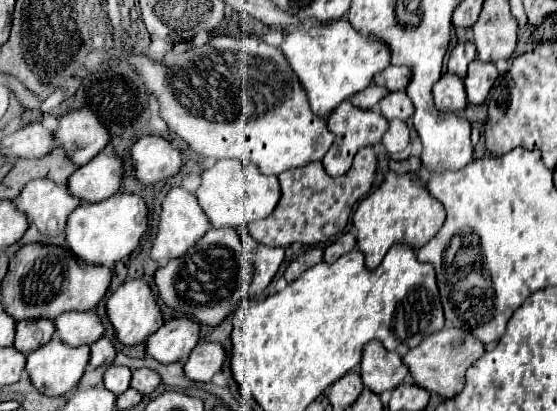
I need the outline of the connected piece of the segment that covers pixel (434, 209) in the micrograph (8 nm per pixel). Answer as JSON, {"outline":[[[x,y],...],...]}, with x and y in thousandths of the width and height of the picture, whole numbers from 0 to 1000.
{"outline":[[[698,418],[695,438],[673,467],[666,467],[659,482],[645,491],[634,526],[641,603],[652,613],[662,657],[677,652],[695,608],[709,594],[731,594],[741,608],[752,608],[795,550],[795,540],[795,501],[770,477],[770,467],[756,453],[745,423],[713,428],[709,418]]]}

